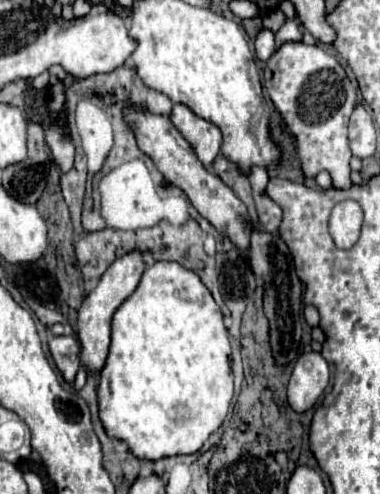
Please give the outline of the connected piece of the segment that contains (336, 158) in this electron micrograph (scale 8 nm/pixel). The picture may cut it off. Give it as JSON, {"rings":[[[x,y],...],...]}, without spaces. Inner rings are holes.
{"rings":[[[303,42],[283,44],[267,60],[263,84],[275,110],[283,118],[283,130],[295,138],[297,158],[305,178],[315,178],[327,170],[335,188],[351,188],[347,124],[357,104],[357,92],[353,94],[353,84],[337,58],[319,46],[307,46]]]}

